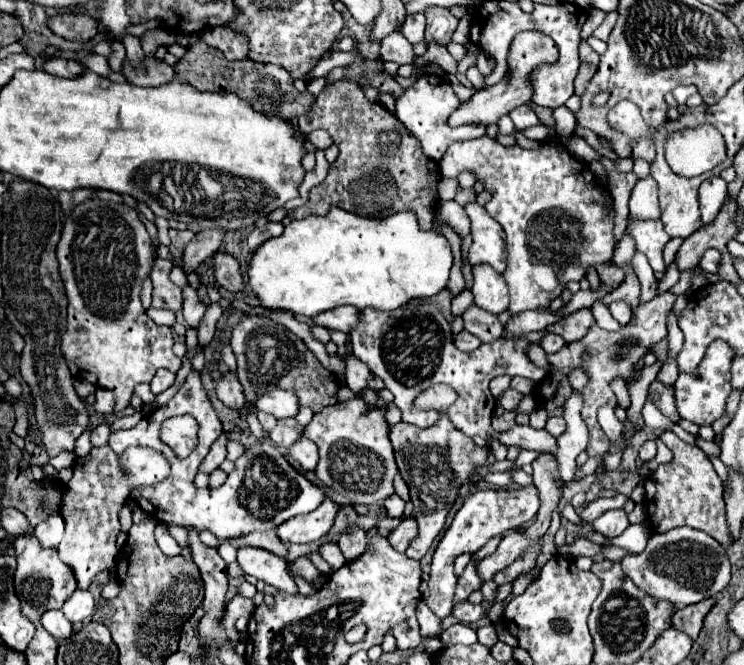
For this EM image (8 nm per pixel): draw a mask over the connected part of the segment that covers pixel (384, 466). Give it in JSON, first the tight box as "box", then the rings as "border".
{"box":[304,398,398,506],"border":[[[362,398],[338,402],[318,412],[306,426],[304,436],[316,442],[320,450],[320,462],[316,466],[316,478],[334,488],[338,494],[350,498],[356,504],[380,506],[394,494],[392,478],[398,468],[394,464],[394,450],[388,438],[388,422],[382,410],[368,410]]]}

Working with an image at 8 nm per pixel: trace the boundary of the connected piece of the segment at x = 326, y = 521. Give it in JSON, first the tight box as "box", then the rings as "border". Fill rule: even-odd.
{"box":[276,498,340,544],"border":[[[326,498],[314,512],[294,516],[286,524],[282,524],[282,528],[276,528],[278,536],[284,544],[314,542],[314,540],[322,538],[324,534],[328,534],[338,510],[340,510],[340,504]]]}

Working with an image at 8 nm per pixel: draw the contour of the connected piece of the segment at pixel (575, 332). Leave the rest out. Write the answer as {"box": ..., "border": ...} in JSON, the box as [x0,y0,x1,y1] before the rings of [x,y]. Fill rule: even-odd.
{"box":[546,310,588,343],"border":[[[578,310],[574,314],[568,314],[562,322],[558,322],[546,330],[560,334],[567,343],[582,340],[588,332],[588,310]]]}

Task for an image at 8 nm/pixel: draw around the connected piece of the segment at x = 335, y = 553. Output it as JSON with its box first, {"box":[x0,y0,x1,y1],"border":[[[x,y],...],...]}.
{"box":[318,544,346,570],"border":[[[324,544],[324,546],[318,548],[318,552],[320,552],[320,556],[330,564],[332,570],[338,570],[338,568],[346,562],[346,558],[342,556],[338,544]]]}

